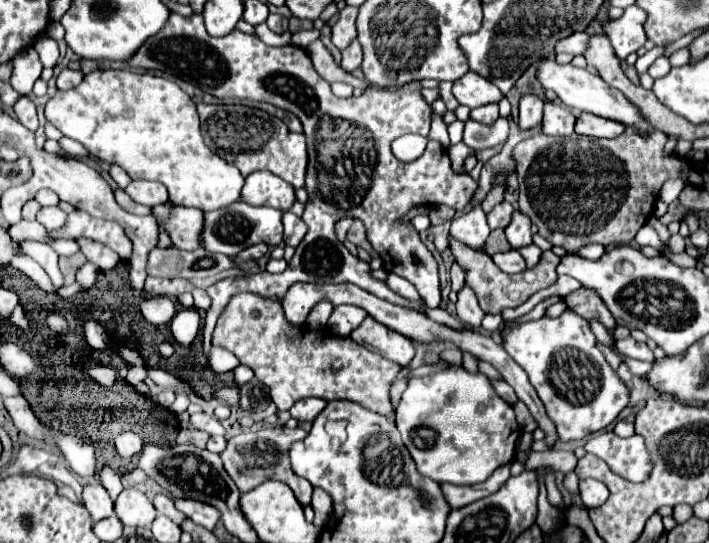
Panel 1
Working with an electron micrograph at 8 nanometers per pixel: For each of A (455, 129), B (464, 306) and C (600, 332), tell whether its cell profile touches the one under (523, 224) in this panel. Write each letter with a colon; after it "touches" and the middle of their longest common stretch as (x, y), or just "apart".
A: apart
B: apart
C: apart

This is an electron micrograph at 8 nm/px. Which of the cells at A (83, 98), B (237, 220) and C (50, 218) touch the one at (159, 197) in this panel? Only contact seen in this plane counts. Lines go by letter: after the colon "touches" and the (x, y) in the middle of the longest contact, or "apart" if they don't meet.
A: touches (157, 181)
B: apart
C: apart

